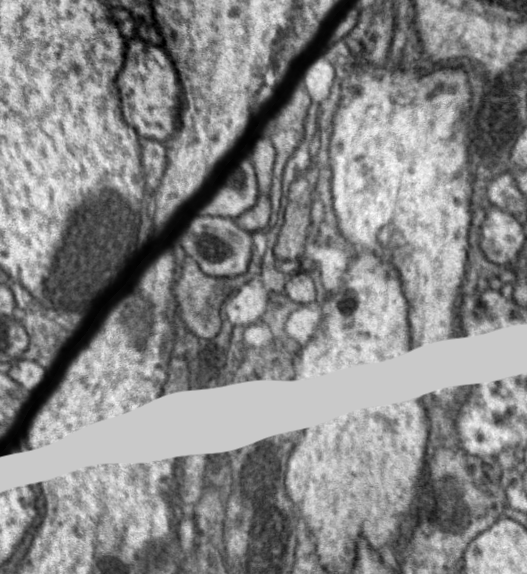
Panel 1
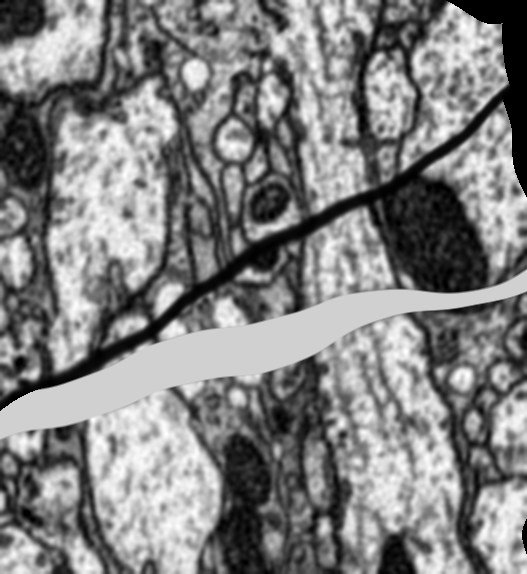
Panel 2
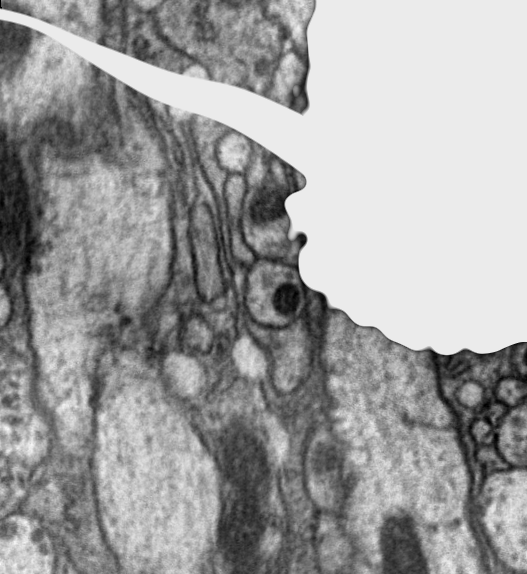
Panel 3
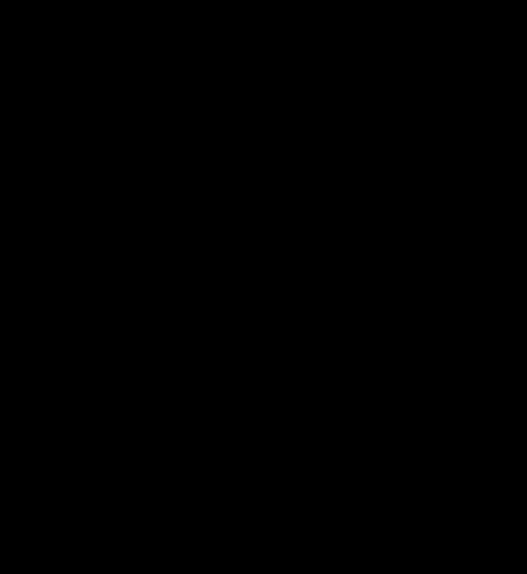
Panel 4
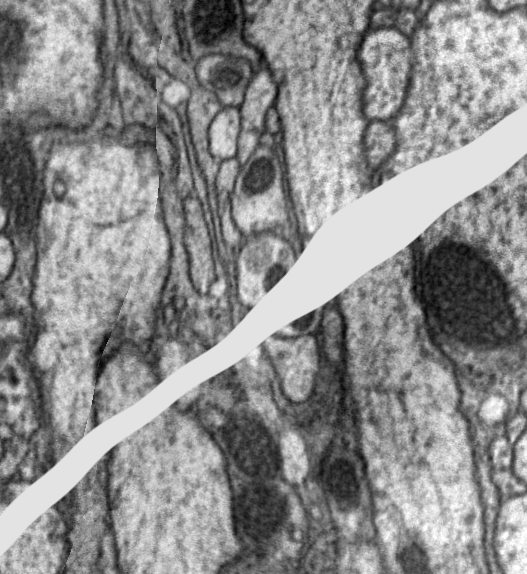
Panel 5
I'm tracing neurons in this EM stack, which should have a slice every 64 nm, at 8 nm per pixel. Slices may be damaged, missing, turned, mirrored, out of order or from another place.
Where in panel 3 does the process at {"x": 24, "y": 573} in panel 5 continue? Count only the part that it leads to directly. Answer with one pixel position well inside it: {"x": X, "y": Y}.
{"x": 16, "y": 562}

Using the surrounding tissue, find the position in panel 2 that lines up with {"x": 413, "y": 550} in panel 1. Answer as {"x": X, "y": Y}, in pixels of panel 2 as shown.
{"x": 102, "y": 562}

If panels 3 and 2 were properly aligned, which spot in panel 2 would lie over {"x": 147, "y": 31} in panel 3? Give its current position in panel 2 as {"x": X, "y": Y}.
{"x": 151, "y": 25}

